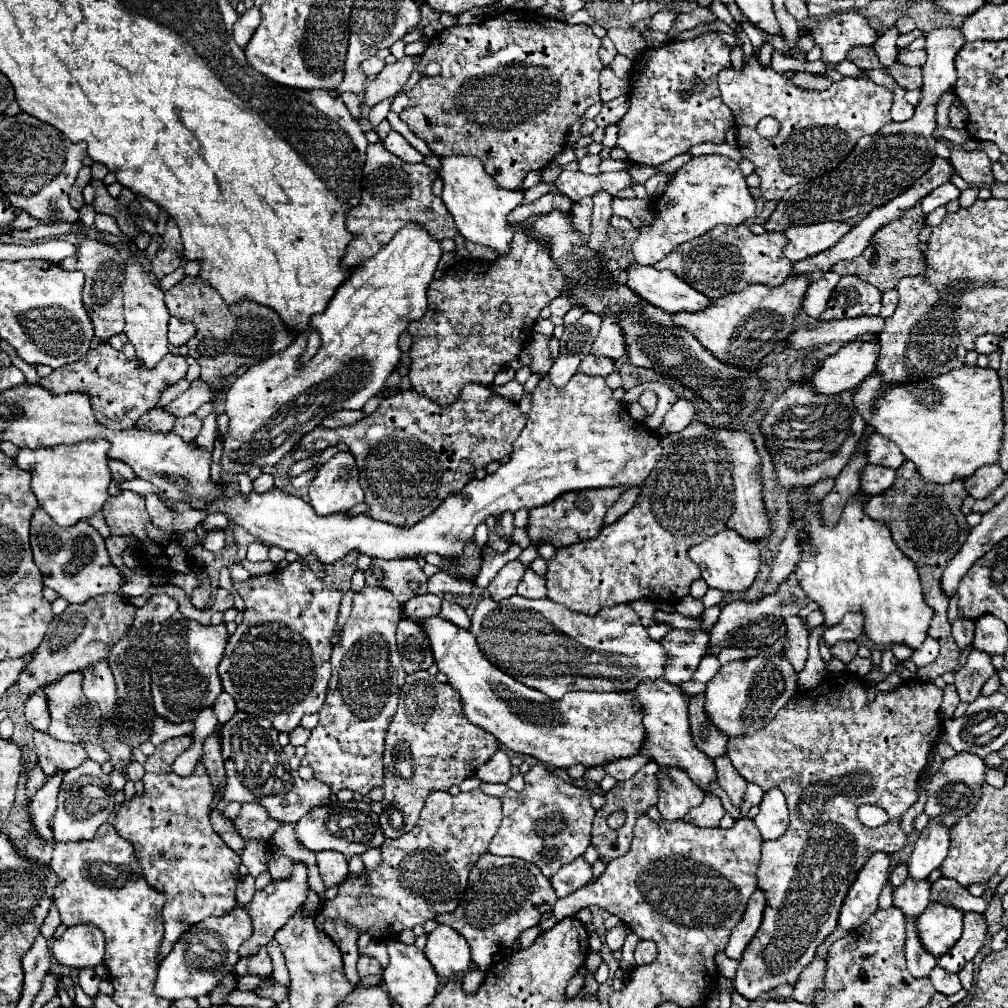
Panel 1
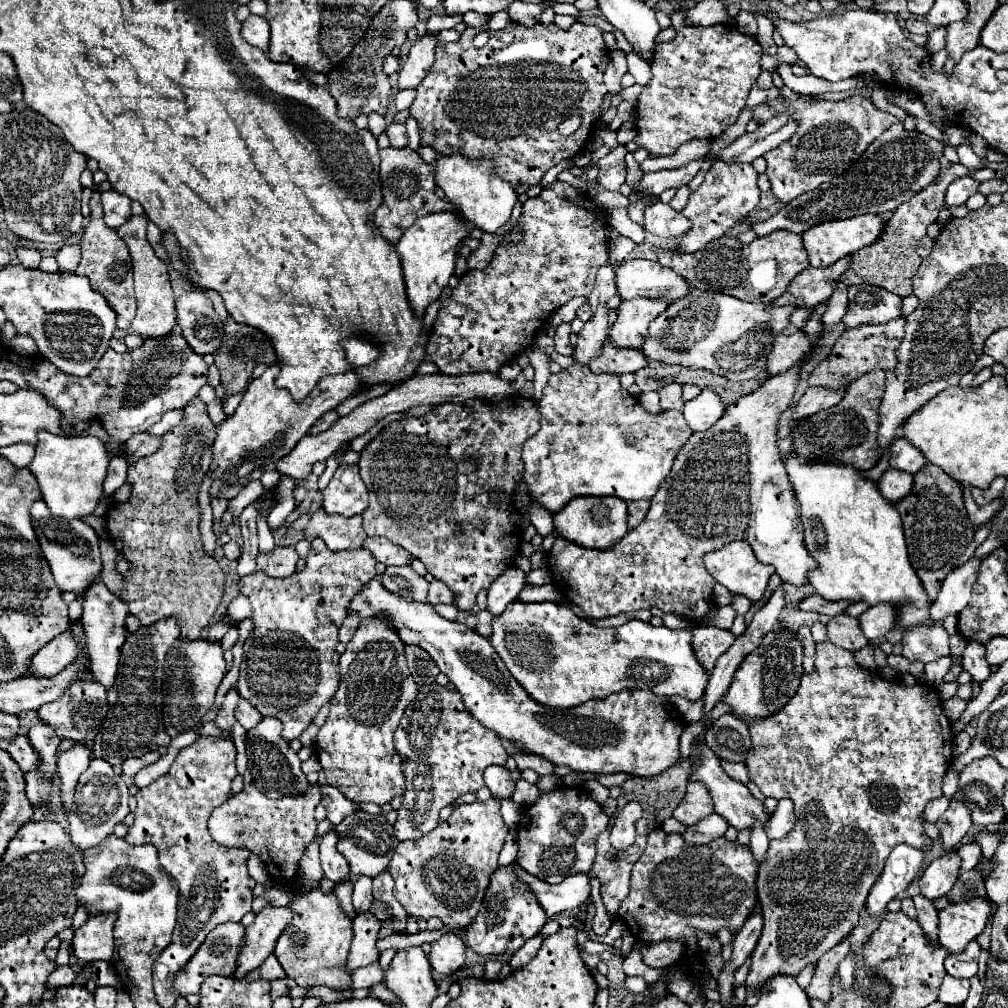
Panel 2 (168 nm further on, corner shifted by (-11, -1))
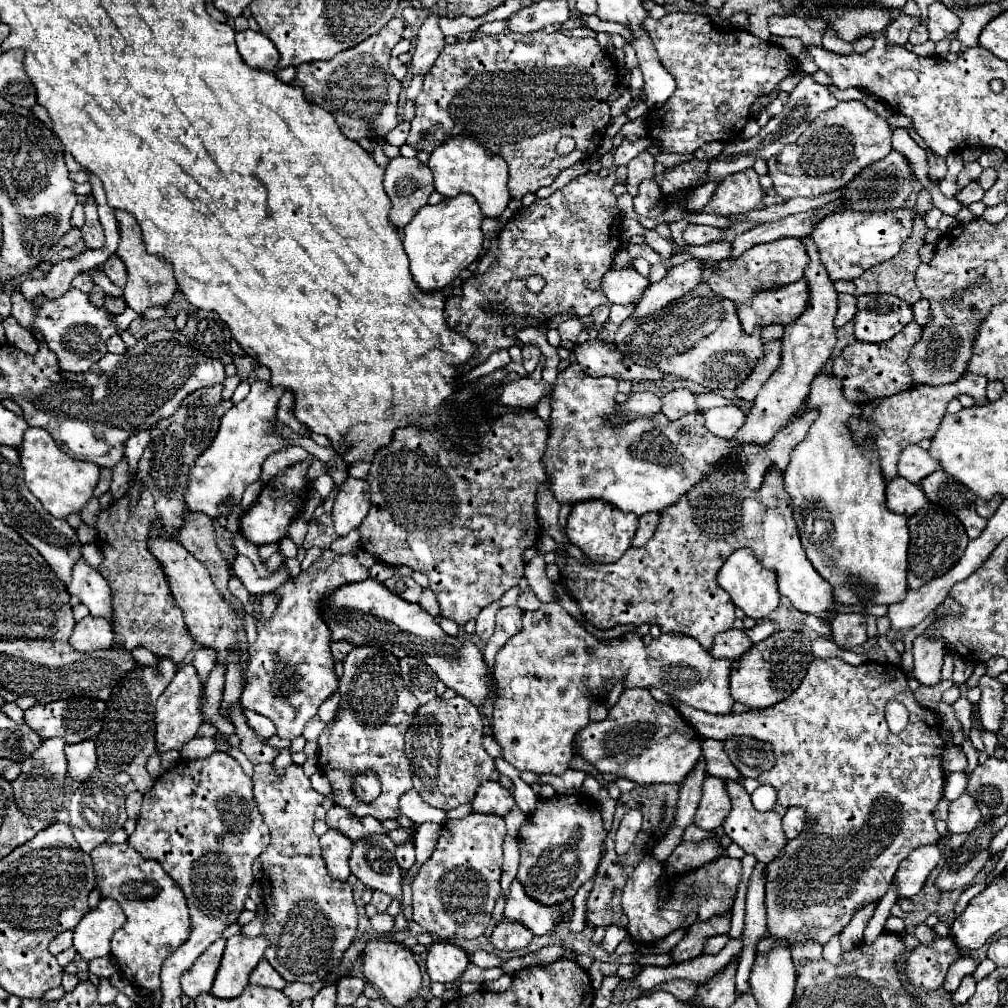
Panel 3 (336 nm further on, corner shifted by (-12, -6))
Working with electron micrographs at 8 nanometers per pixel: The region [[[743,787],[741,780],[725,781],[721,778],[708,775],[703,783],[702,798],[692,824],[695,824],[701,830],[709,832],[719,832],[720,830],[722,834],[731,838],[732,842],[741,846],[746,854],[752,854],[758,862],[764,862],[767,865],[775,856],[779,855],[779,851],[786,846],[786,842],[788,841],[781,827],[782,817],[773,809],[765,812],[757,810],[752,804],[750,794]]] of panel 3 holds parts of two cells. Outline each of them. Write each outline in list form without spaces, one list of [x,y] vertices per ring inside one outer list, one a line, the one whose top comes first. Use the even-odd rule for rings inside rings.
[[[708,775],[703,783],[702,798],[692,824],[701,830],[719,832],[730,811],[731,801],[726,781]]]
[[[741,780],[726,781],[731,811],[725,818],[720,832],[741,846],[746,854],[752,854],[758,862],[764,862],[767,865],[775,856],[779,855],[779,851],[786,846],[788,841],[781,827],[782,817],[773,809],[765,812],[757,810],[752,804],[750,794],[743,787]]]

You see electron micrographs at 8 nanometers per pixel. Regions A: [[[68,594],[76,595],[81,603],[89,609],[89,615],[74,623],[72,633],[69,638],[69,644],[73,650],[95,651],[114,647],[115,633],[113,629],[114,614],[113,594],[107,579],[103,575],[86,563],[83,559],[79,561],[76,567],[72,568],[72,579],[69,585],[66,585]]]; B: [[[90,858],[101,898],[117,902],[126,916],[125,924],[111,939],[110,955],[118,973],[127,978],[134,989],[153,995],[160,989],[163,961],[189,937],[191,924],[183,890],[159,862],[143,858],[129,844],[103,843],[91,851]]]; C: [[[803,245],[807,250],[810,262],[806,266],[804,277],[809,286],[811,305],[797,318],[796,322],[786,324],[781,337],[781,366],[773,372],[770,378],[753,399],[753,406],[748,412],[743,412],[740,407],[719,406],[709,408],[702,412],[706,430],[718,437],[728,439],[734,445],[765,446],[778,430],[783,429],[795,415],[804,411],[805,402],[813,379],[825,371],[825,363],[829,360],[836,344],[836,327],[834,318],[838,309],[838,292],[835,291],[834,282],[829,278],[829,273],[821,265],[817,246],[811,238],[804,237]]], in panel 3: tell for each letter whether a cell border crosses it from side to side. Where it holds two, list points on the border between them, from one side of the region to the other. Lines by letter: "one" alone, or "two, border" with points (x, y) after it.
A: two, border (89, 615), (103, 617), (112, 624)
B: one
C: two, border (746, 413), (734, 434), (727, 438)

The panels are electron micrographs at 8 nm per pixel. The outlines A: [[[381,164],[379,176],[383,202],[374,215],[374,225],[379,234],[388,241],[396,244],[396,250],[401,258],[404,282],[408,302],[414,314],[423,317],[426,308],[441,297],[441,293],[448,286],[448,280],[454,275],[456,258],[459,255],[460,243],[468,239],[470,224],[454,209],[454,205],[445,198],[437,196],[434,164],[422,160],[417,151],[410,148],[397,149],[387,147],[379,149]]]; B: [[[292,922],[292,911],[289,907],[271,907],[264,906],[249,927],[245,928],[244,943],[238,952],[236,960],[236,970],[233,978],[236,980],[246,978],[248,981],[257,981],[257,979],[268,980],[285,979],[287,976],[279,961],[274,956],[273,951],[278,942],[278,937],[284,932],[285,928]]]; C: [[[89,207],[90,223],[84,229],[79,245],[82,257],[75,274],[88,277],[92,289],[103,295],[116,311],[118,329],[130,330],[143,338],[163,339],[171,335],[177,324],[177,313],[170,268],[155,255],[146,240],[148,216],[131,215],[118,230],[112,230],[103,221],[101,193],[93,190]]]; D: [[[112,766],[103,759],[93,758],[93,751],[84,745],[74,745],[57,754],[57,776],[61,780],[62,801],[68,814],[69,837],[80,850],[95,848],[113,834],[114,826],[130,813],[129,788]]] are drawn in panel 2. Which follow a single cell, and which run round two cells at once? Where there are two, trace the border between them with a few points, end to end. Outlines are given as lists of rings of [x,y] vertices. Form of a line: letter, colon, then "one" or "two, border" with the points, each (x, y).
A: two, border (453, 209), (439, 210), (420, 216), (399, 237), (396, 244)
B: two, border (272, 954), (258, 966), (244, 977)
C: two, border (116, 230), (116, 234), (127, 246), (132, 267), (136, 308), (130, 330)
D: two, border (92, 757), (88, 766), (78, 777), (74, 787), (72, 804), (68, 812)

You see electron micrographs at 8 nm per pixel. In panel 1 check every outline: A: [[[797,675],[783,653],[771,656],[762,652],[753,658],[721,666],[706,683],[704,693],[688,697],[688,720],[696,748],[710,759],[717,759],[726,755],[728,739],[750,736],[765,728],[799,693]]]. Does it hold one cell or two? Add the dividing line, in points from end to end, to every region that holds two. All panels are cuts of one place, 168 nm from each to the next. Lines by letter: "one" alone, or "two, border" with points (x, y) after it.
A: two, border (704, 693), (703, 705), (706, 716), (728, 738)

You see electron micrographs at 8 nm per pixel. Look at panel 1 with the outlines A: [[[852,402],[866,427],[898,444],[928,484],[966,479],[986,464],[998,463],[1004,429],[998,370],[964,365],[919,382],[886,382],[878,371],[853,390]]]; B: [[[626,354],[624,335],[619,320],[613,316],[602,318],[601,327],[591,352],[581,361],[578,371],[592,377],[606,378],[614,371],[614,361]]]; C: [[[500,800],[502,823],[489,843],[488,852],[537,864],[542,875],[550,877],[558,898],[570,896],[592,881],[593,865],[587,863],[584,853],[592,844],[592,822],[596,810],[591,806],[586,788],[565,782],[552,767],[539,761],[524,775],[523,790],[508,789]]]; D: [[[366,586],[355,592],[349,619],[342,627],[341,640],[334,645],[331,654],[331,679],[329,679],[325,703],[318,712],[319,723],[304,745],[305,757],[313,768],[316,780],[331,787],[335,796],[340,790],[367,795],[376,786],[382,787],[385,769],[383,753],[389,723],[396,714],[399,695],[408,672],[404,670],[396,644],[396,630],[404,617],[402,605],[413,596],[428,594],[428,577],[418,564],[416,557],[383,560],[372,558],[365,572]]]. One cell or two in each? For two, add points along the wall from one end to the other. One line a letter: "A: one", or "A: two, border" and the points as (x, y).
A: one
B: two, border (590, 354), (602, 357), (614, 360)
C: two, border (583, 855), (578, 855), (571, 862), (565, 863), (550, 877)
D: two, border (366, 585), (384, 587), (402, 604)

